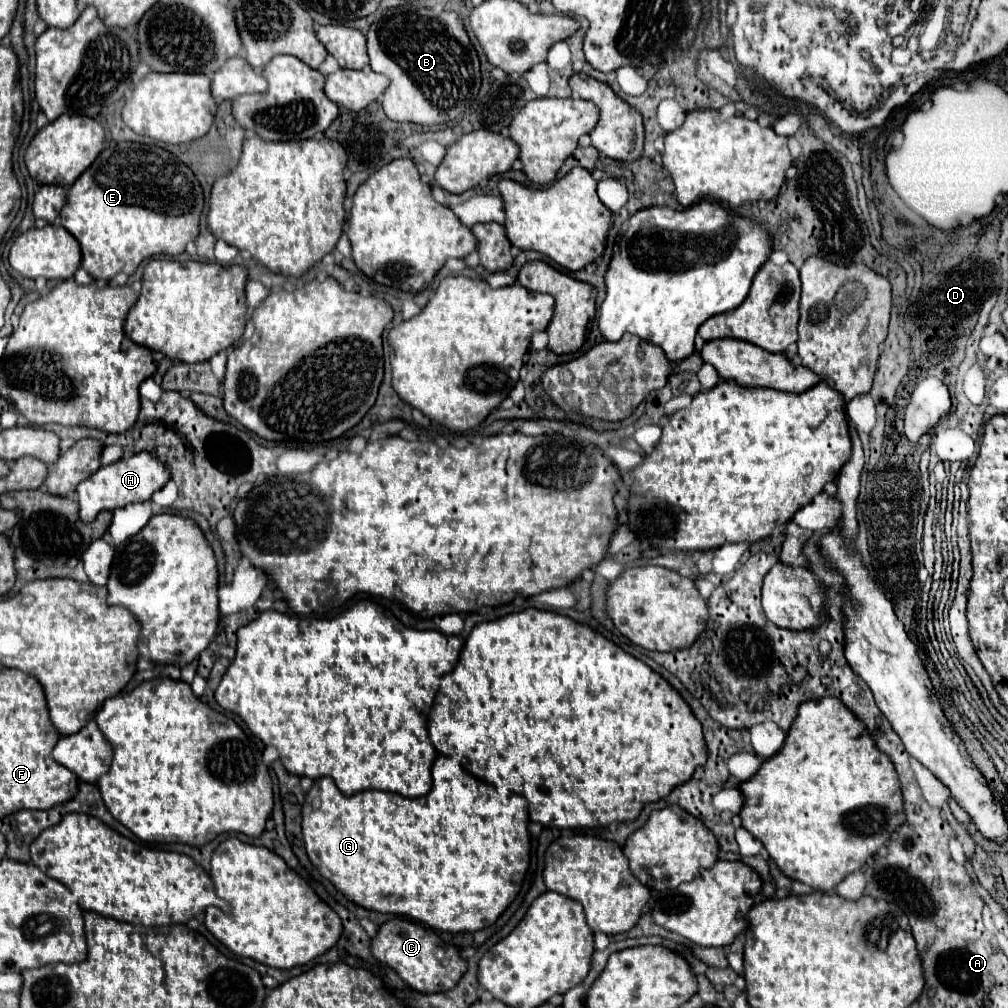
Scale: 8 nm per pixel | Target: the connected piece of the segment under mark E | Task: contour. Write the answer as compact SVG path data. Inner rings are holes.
M112 142L108 144L92 166L68 188L68 200L60 210L60 224L80 242L82 268L94 280L110 280L118 272L132 274L134 268L150 256L184 252L186 244L198 236L200 212L204 208L202 188L190 168L174 154L156 144Z

